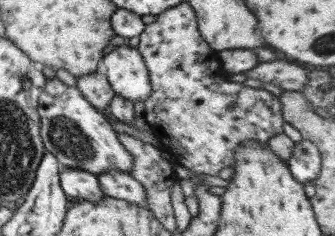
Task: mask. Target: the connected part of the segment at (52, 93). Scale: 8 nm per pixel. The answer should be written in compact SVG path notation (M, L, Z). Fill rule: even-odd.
M56 76L48 78L40 94L37 112L41 120L41 140L45 149L56 156L60 169L78 168L95 176L110 170L128 173L131 170L132 156L120 143L118 133L77 86L68 86Z

